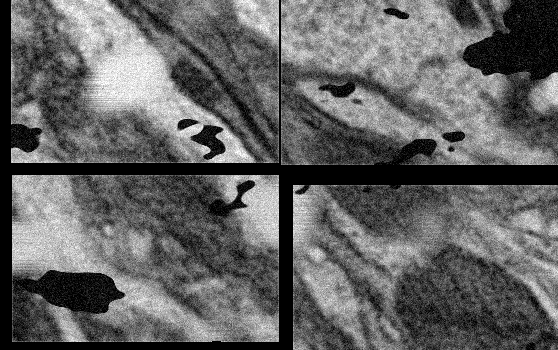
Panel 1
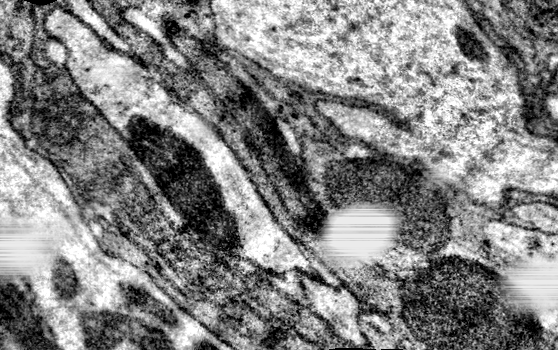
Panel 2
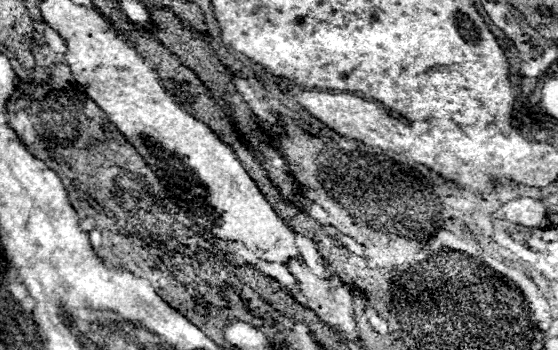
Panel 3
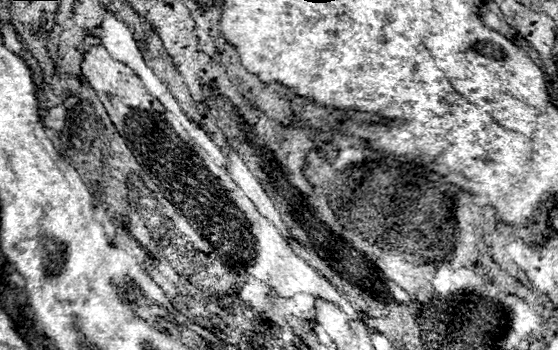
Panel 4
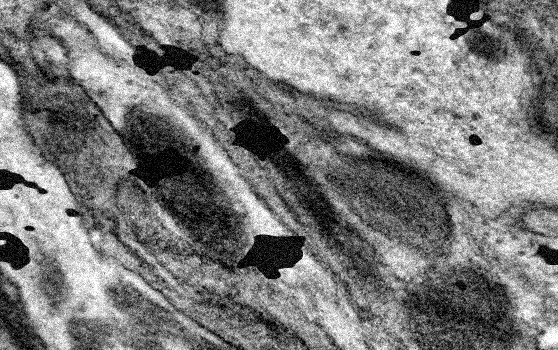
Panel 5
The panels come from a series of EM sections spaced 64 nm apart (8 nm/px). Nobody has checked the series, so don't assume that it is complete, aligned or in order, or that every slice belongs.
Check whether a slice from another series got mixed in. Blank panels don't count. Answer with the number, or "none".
none

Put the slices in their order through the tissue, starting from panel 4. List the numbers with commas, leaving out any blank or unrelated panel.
4, 5, 2, 3, 1

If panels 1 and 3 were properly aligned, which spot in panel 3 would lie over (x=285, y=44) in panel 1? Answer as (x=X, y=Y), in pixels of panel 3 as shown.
(x=283, y=54)

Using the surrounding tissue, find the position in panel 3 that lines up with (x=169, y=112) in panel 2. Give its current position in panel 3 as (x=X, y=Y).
(x=168, y=114)

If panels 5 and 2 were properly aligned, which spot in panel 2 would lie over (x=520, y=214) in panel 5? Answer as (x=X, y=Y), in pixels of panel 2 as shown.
(x=524, y=213)

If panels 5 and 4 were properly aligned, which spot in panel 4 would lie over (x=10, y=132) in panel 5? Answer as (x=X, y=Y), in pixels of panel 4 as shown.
(x=23, y=128)

